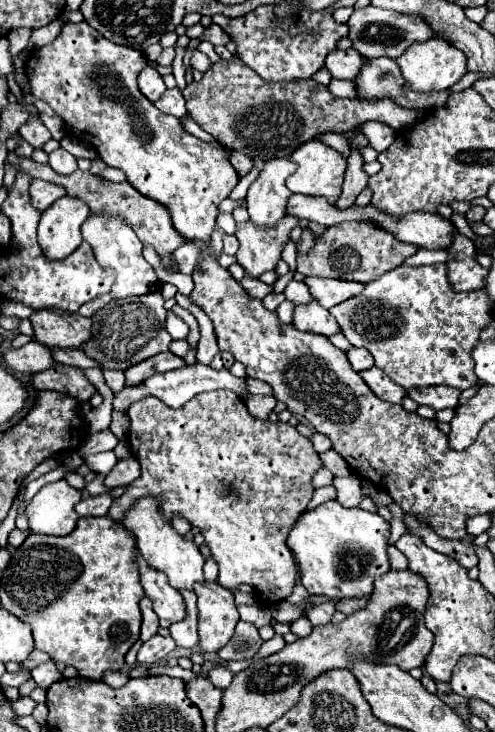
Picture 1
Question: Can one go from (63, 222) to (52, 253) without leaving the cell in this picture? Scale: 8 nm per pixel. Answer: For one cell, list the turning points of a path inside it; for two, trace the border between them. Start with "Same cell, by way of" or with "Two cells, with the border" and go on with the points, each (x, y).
Same cell, by way of (60, 238)

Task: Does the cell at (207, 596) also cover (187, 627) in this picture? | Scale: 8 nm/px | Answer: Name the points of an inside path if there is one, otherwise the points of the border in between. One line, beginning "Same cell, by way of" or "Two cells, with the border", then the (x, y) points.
Two cells, with the border (195, 591), (197, 596), (198, 607), (197, 631), (199, 636), (199, 642), (197, 643), (197, 646)

